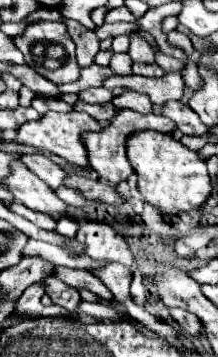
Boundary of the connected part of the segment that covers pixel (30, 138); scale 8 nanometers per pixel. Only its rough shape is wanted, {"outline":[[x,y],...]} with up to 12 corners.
{"outline":[[46,113],[18,129],[16,143],[88,169],[88,113]]}

